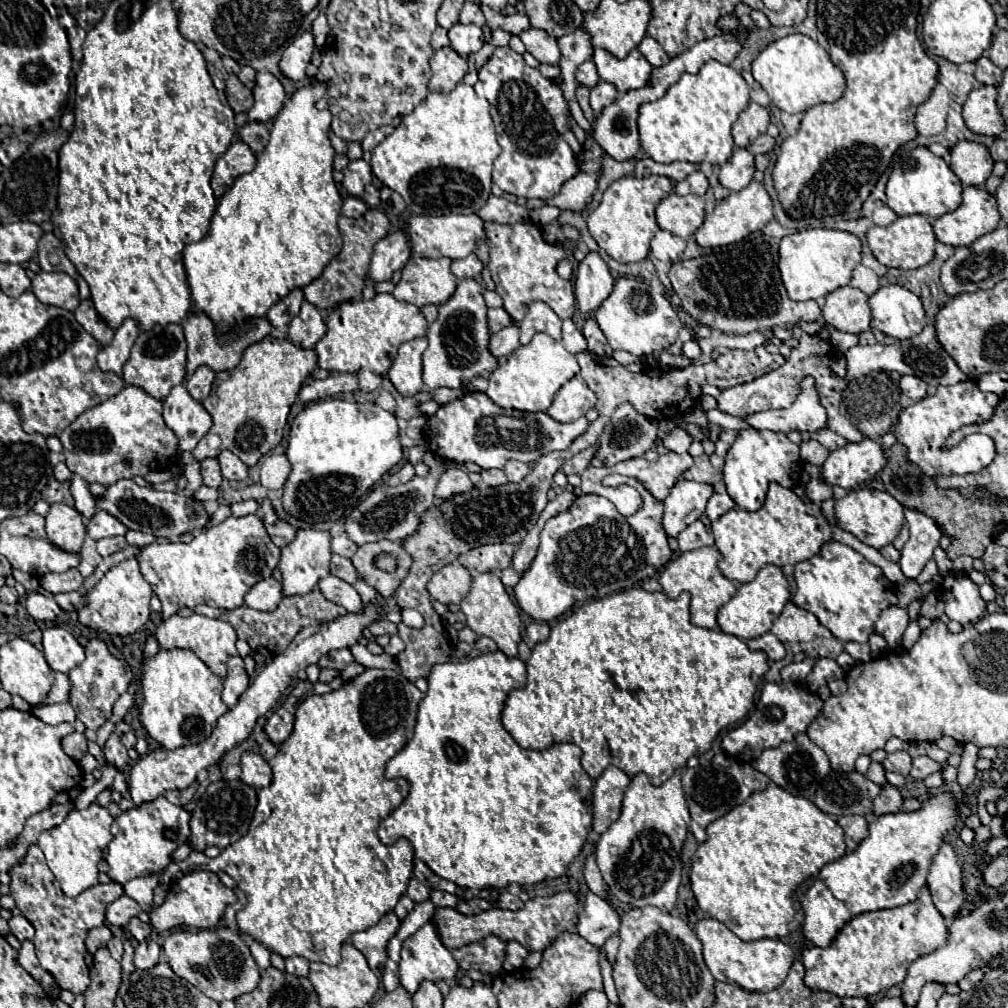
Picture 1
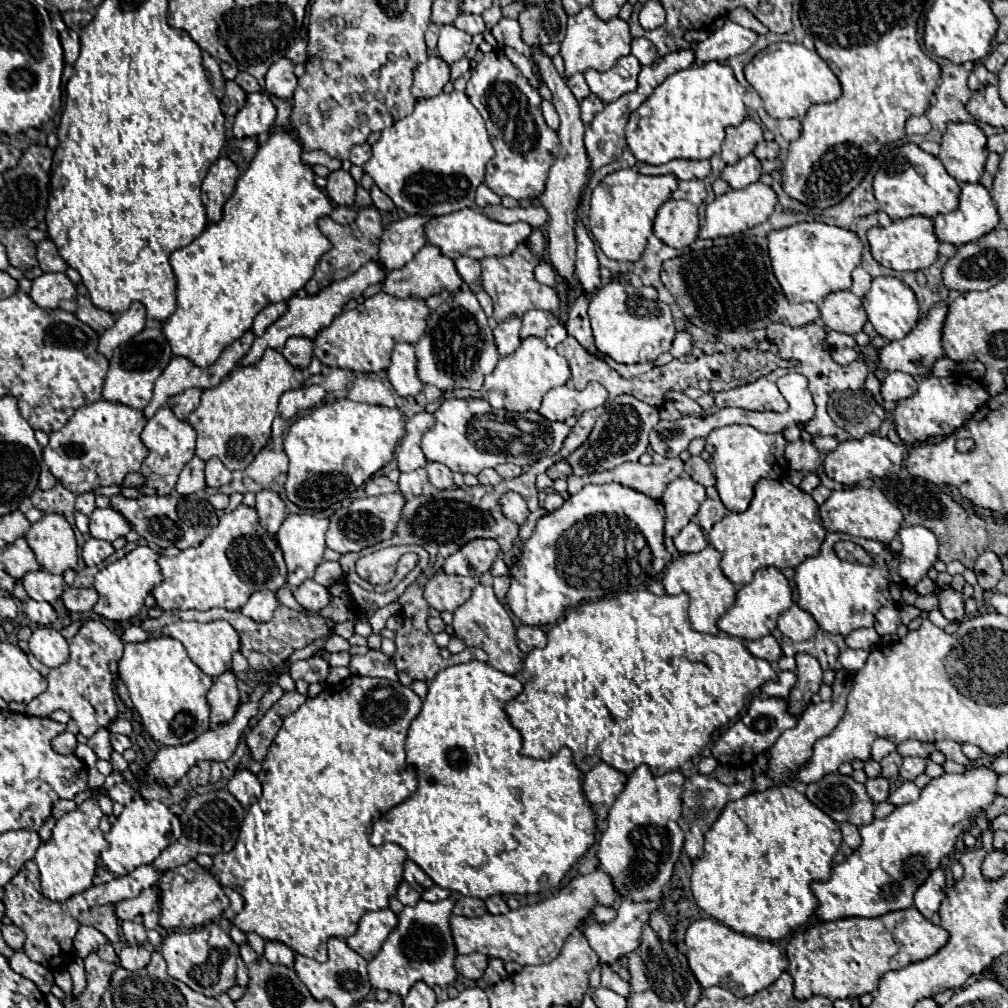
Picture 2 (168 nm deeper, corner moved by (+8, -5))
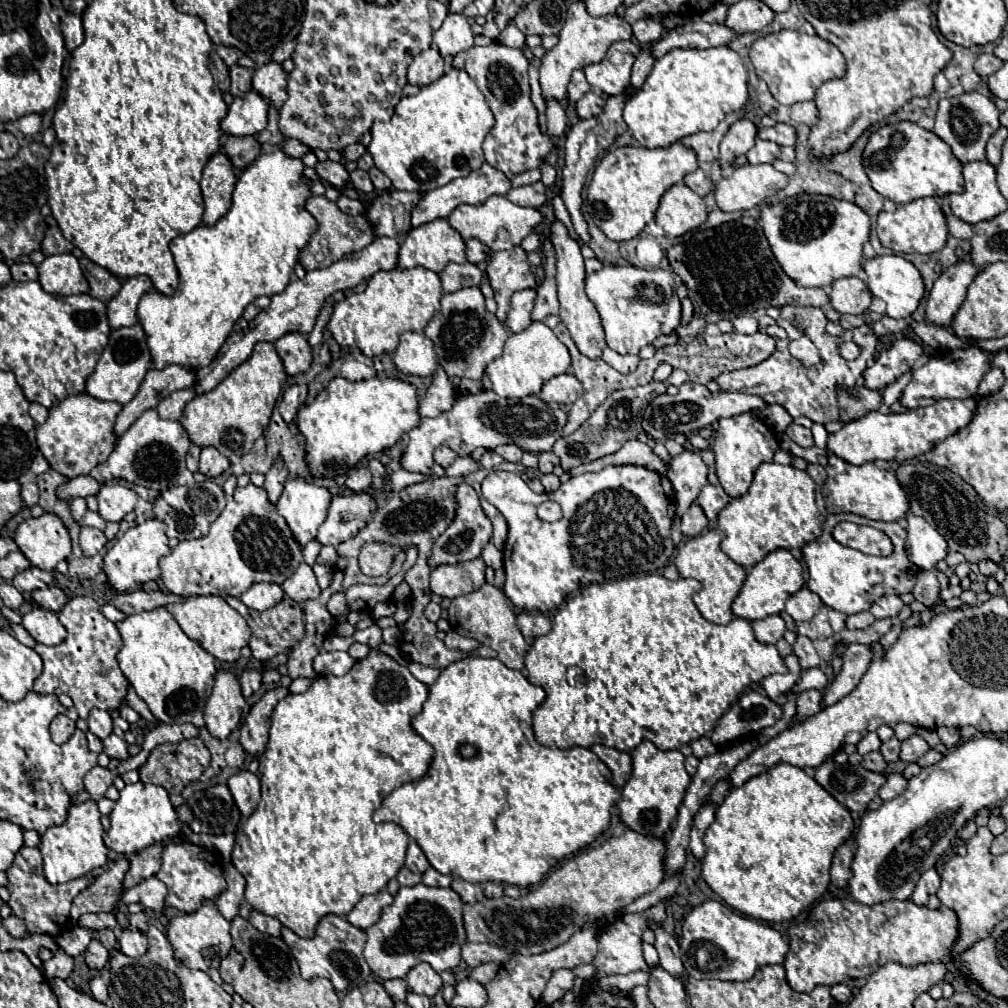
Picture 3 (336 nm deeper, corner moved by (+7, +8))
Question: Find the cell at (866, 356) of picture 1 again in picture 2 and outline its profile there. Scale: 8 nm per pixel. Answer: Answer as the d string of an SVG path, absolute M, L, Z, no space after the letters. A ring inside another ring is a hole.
M939 302L935 308L931 308L927 312L925 318L919 320L919 324L903 340L895 340L895 342L889 342L887 346L883 346L879 350L879 354L877 354L875 366L879 370L887 370L887 372L901 370L901 372L911 374L913 378L929 378L931 372L933 372L935 362L943 356L943 348L941 348L941 328L943 328L945 314L947 314L947 306L943 302Z

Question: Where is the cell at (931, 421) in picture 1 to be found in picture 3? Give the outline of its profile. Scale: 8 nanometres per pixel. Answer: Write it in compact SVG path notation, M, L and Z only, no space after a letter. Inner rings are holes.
M966 347L966 349L956 349L956 351L948 351L942 355L934 355L930 357L930 361L926 361L922 367L912 369L912 379L906 385L906 389L902 391L900 403L906 409L916 409L926 405L926 401L938 401L938 399L968 399L968 397L976 397L980 379L984 377L984 373L990 371L990 361L984 355L982 349L978 347Z

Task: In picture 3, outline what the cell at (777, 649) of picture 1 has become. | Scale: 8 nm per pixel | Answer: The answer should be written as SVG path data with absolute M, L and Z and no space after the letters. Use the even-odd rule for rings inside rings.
M770 615L766 619L752 621L752 629L754 629L756 639L760 643L772 643L774 645L778 639L782 639L786 625L784 625L784 619L780 615Z

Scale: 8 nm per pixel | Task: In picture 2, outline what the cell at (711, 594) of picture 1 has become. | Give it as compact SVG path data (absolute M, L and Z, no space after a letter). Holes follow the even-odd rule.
M707 546L697 554L683 554L675 558L663 574L663 588L667 594L689 594L689 620L697 632L719 634L717 620L727 612L727 608L735 602L735 586L725 578L719 568L721 552Z

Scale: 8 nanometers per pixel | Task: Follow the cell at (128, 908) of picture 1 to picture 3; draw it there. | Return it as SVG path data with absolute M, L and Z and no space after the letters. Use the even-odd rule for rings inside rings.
M150 877L150 879L144 879L144 883L138 883L136 887L126 889L122 895L122 901L126 905L140 903L140 905L144 905L144 909L150 909L150 911L164 911L166 887L164 887L164 883L160 883L160 879Z

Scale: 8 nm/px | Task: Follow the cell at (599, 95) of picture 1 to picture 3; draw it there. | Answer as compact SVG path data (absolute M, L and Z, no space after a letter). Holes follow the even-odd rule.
M588 91L588 95L584 95L584 97L576 103L576 115L578 115L580 119L596 117L596 115L602 113L604 103L606 103L606 97L604 97L602 93Z

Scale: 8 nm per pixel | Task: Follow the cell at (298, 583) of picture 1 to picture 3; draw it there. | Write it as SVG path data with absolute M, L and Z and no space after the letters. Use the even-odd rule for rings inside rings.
M304 477L286 479L284 491L276 501L276 509L286 519L302 547L316 537L318 527L326 519L330 499L332 495L326 487L308 483Z

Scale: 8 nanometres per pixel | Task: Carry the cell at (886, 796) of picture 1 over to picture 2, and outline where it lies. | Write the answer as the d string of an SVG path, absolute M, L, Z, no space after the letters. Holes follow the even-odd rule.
M875 778L875 780L867 780L867 794L869 798L879 804L879 802L885 802L889 798L889 782L885 778Z

